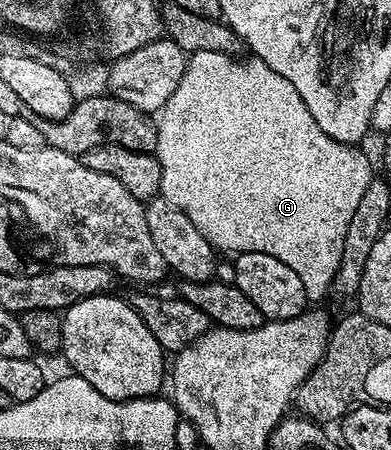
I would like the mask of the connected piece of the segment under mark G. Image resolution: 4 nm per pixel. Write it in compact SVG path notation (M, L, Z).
M193 51L188 55L188 64L184 67L182 77L156 119L158 141L154 154L162 169L160 195L170 201L170 205L182 209L182 213L186 213L186 217L194 221L198 233L202 233L202 237L206 237L213 248L221 252L234 251L233 253L257 251L276 257L283 264L290 265L294 273L298 273L298 281L302 281L302 289L309 300L320 299L328 290L333 290L336 271L343 259L346 229L350 229L350 217L354 217L354 209L358 209L362 193L366 193L366 185L370 185L374 178L372 163L359 151L359 146L340 143L324 132L318 121L310 115L310 109L306 107L306 101L302 99L298 89L294 89L294 85L290 85L286 77L278 77L278 73L270 69L270 65L258 58L235 59L236 57L226 51Z

